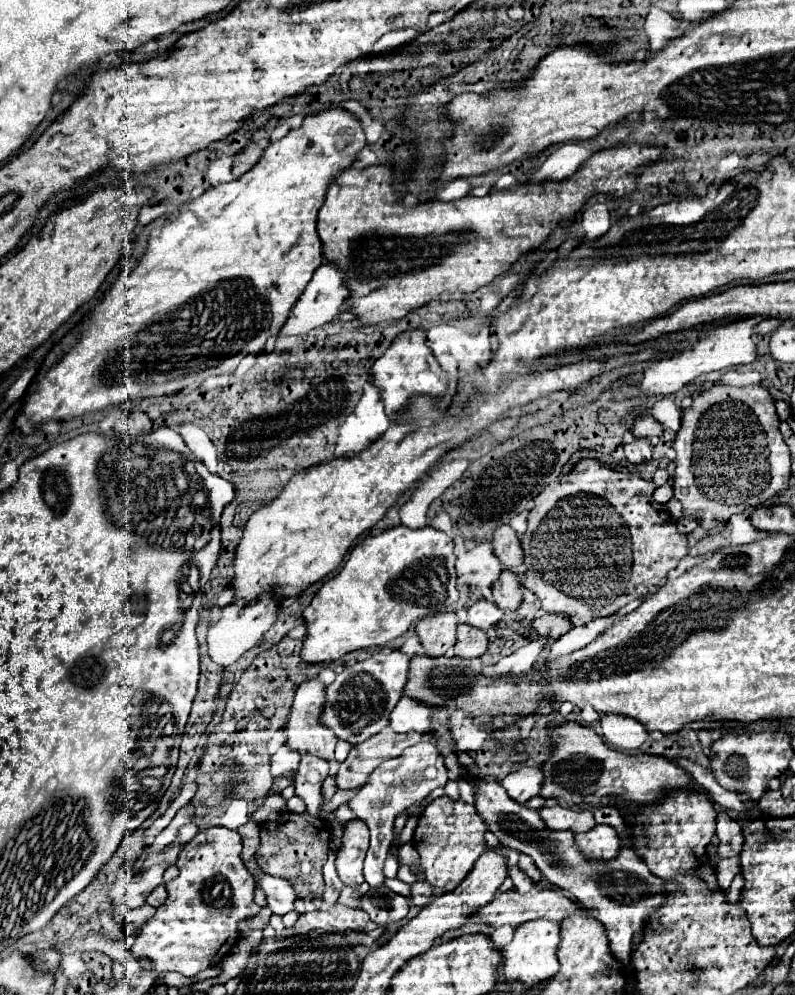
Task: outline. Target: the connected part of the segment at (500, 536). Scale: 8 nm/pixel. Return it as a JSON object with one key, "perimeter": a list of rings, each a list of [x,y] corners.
{"perimeter":[[[499,525],[493,531],[491,545],[493,545],[495,555],[501,559],[501,563],[505,567],[515,567],[523,561],[523,551],[521,551],[519,537],[509,525]]]}

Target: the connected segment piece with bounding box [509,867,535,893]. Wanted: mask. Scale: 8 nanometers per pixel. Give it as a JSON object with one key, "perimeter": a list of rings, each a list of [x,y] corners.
{"perimeter":[[[511,867],[509,877],[511,877],[511,881],[513,881],[513,887],[519,889],[521,893],[527,893],[527,891],[531,891],[531,889],[535,887],[535,883],[531,881],[531,877],[527,877],[525,873],[521,873],[517,867]]]}

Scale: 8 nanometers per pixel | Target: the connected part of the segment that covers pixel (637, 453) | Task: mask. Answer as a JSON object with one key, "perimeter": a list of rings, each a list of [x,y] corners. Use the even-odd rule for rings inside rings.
{"perimeter":[[[633,439],[631,443],[623,445],[625,457],[629,463],[643,463],[651,459],[651,443],[649,439]]]}

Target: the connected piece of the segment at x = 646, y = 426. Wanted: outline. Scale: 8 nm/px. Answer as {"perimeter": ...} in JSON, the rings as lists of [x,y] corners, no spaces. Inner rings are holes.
{"perimeter":[[[641,415],[635,417],[631,433],[635,437],[653,437],[653,435],[663,435],[663,427],[651,415]]]}

